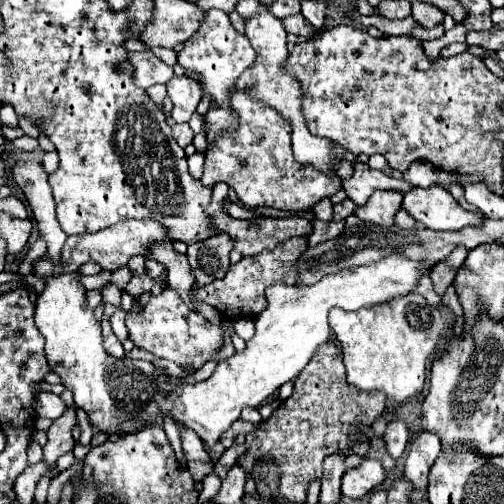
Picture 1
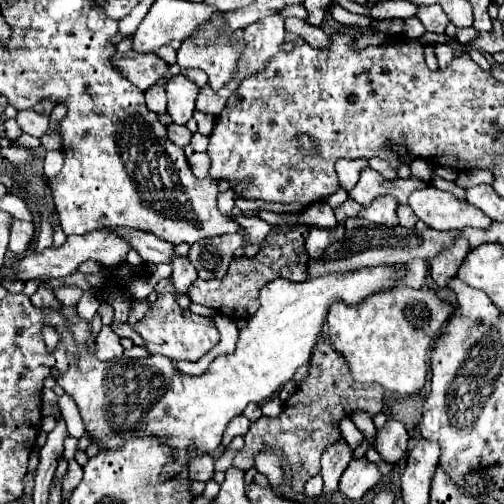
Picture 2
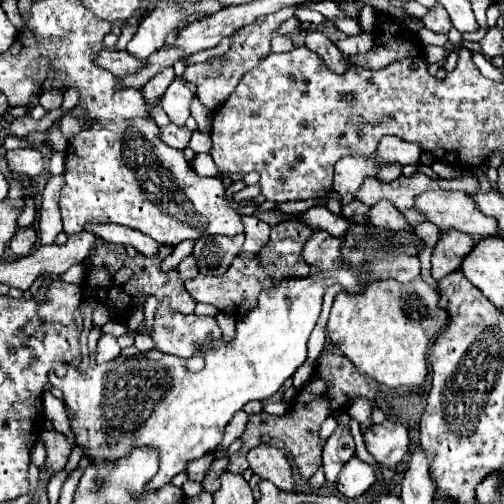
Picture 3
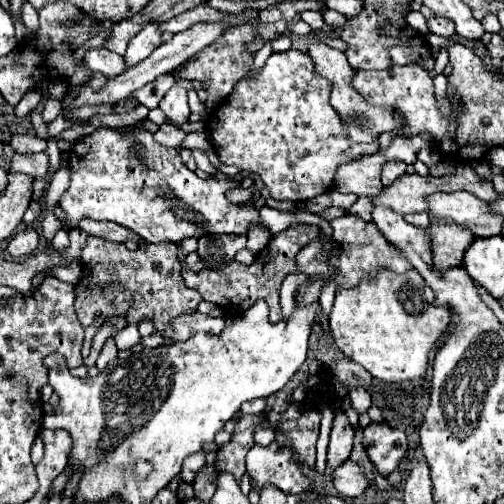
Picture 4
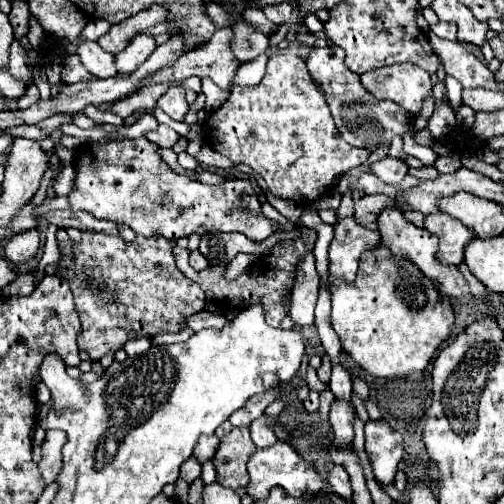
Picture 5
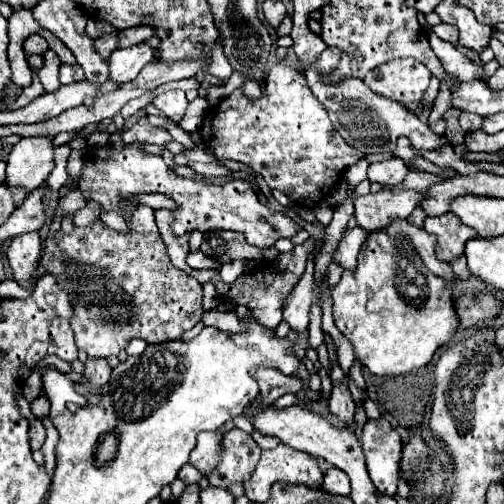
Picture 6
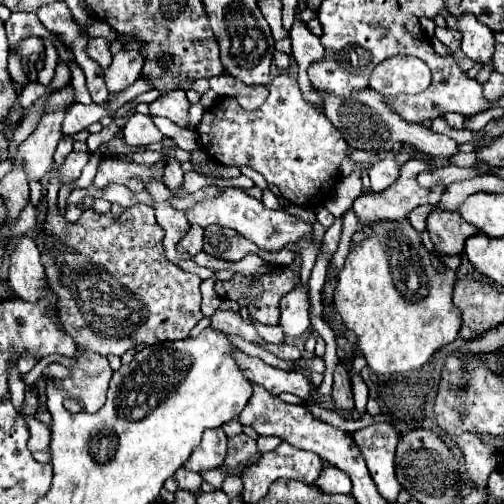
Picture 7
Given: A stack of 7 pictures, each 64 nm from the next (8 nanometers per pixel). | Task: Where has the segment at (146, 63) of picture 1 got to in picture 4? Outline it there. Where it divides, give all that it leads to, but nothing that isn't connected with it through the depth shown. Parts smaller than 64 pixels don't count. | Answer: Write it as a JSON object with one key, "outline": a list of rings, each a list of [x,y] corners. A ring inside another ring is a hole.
{"outline":[[[92,48],[84,54],[84,64],[92,70],[92,72],[100,72],[106,78],[118,76],[120,72],[126,70],[126,64],[122,60],[120,54],[114,54],[106,48]]]}

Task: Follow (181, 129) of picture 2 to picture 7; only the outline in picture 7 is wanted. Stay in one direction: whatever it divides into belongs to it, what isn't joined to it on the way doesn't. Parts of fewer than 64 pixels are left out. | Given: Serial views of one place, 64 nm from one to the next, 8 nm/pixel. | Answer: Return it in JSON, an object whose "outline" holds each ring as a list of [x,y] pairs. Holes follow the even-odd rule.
{"outline":[[[132,114],[124,128],[124,140],[128,146],[146,146],[152,142],[160,142],[164,136],[154,126],[152,118],[146,114]]]}

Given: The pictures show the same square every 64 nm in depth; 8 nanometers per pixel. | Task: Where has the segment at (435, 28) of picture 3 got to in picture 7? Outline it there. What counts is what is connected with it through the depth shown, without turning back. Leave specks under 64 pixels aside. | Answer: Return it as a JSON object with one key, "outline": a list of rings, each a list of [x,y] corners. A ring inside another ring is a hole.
{"outline":[[[436,28],[436,38],[448,48],[448,52],[452,52],[452,54],[456,54],[456,50],[460,48],[460,40],[462,40],[462,36],[460,36],[460,32],[456,32],[456,30],[452,30],[452,28]]]}

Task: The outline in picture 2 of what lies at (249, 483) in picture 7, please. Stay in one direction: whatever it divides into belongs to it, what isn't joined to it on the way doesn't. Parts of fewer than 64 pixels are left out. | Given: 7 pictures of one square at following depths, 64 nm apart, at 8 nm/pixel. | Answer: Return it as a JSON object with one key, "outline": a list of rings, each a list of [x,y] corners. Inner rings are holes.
{"outline":[[[262,450],[254,456],[254,468],[264,474],[270,482],[272,488],[284,484],[284,468],[282,468],[282,458],[272,452],[272,450]]]}

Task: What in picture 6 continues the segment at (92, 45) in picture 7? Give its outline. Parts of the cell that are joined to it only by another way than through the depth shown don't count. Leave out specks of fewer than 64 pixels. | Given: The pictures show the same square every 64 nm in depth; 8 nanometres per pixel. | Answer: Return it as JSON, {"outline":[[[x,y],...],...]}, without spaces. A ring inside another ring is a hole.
{"outline":[[[118,32],[96,38],[94,46],[96,46],[96,52],[100,52],[100,56],[106,56],[106,60],[108,60],[108,56],[118,48]]]}

